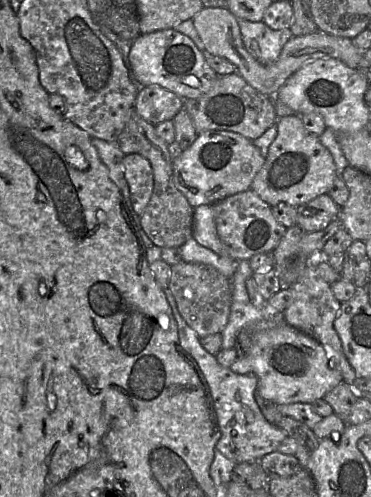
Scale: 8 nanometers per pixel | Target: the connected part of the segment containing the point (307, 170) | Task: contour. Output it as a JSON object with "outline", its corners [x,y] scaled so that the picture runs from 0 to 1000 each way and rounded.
{"outline":[[[790,229],[749,237],[747,274],[725,296],[706,338],[690,350],[677,380],[730,416],[774,408],[803,416],[846,398],[884,390],[908,358],[900,320],[857,274],[836,268],[817,252],[809,231]]]}

